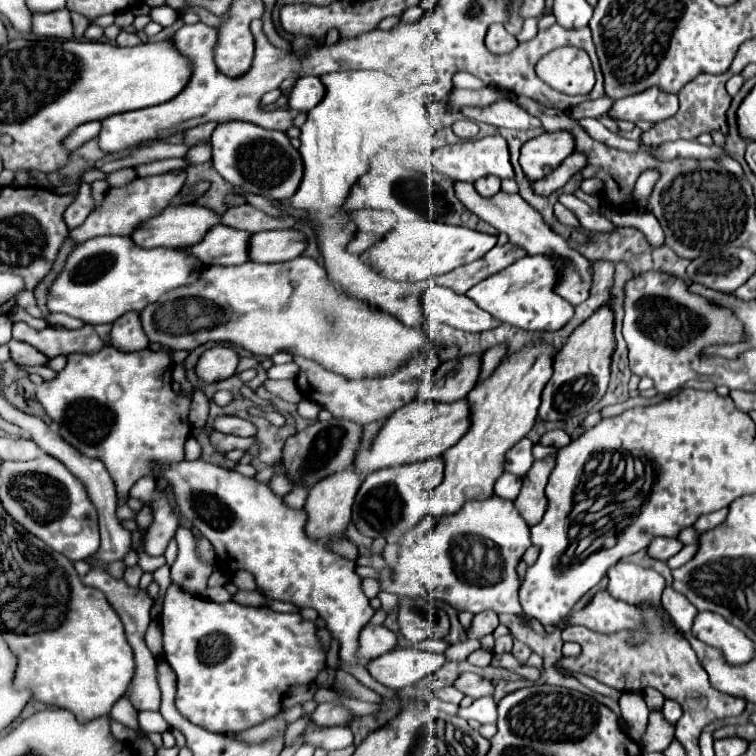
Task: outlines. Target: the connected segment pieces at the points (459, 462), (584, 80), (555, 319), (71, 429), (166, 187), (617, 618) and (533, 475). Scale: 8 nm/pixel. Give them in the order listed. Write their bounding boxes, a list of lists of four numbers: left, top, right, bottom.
[[430,342,556,520],[535,46,596,94],[466,256,574,332],[36,344,192,498],[70,170,186,244],[566,590,642,634],[514,456,554,526]]

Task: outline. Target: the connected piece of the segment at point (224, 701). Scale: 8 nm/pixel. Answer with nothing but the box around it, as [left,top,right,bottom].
[160,584,326,734]

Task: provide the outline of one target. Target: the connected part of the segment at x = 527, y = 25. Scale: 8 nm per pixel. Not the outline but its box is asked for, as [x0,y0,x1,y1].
[516,17,539,42]

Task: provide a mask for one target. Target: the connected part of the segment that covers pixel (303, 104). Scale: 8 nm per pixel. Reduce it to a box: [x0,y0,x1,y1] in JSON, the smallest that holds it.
[288,76,326,112]

